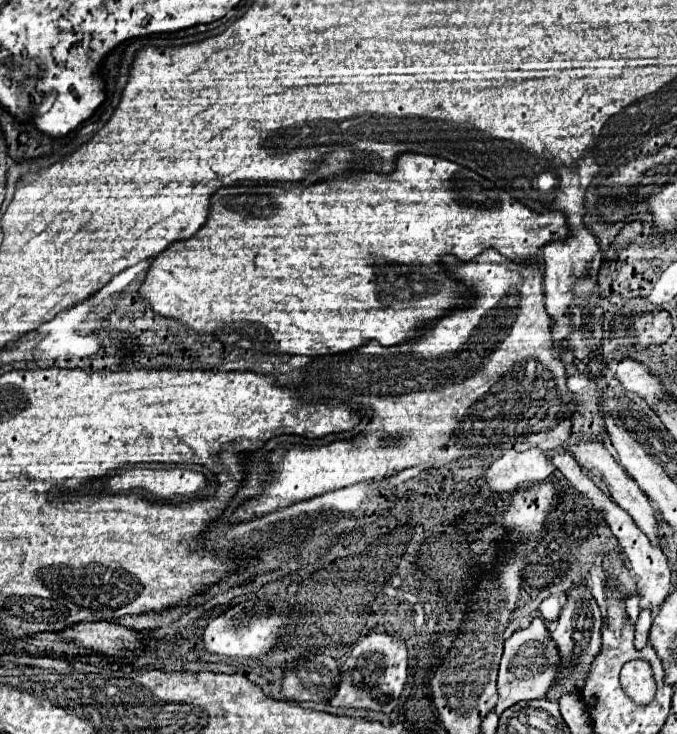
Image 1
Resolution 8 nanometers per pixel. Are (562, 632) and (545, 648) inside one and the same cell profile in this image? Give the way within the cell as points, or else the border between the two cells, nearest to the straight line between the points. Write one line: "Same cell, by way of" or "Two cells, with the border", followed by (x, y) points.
Two cells, with the border (555, 687), (558, 685), (558, 676), (561, 672), (561, 666), (559, 665), (561, 657), (558, 647), (551, 637), (550, 626)

